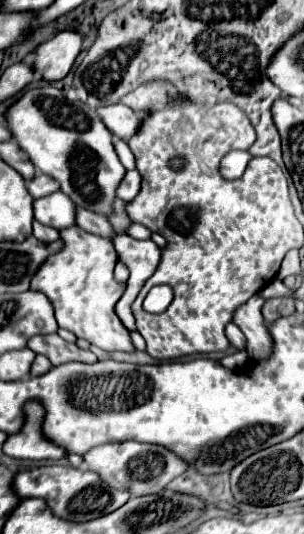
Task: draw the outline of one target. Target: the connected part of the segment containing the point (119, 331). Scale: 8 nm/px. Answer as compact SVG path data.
M79 226L63 230L61 238L65 240L65 248L43 262L41 270L37 270L33 276L31 290L39 290L49 300L53 300L59 326L71 330L77 338L85 338L103 350L131 352L133 344L129 340L129 330L121 324L113 310L125 292L125 284L119 284L113 278L113 268L117 264L117 252L113 250L113 244L81 230Z

